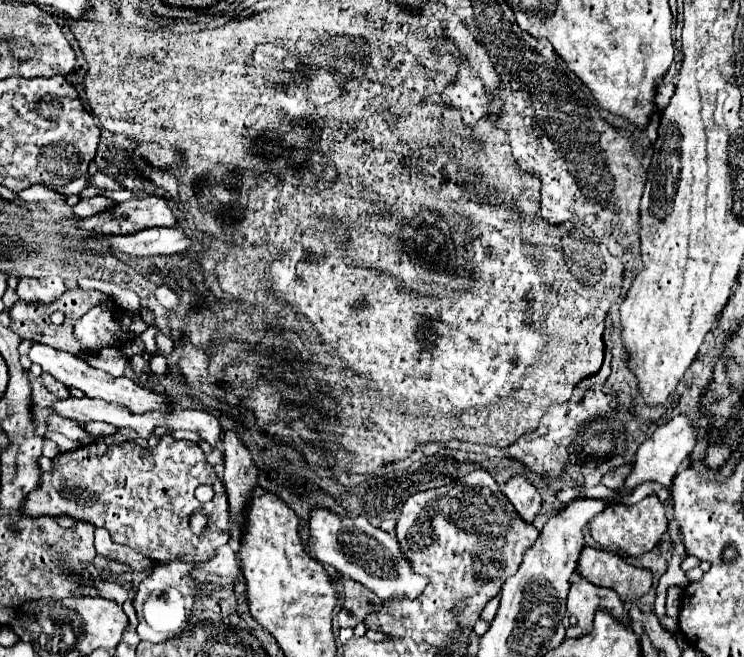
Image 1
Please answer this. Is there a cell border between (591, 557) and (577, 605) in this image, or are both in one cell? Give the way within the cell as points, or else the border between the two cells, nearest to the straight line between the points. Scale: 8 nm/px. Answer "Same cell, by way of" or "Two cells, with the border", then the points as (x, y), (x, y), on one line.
Two cells, with the border (582, 577), (586, 578), (587, 581), (597, 584), (598, 586), (613, 588), (614, 590), (616, 590), (618, 596), (624, 602)

